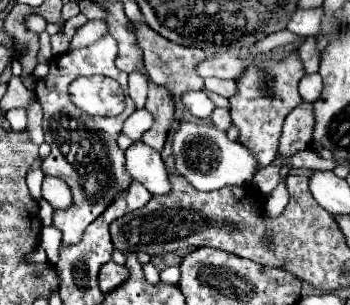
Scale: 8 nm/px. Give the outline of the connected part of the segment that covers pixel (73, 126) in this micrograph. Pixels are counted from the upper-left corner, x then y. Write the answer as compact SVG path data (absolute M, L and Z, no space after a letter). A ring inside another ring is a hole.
M105 36L97 40L95 44L79 50L71 50L67 54L61 54L57 58L51 58L49 62L49 74L37 80L35 84L35 96L39 104L43 106L43 132L45 142L47 136L51 138L51 154L43 158L41 170L49 176L57 176L65 180L73 192L73 206L69 210L55 210L53 212L53 226L61 230L61 246L73 246L83 238L85 228L115 200L115 196L125 190L131 182L131 176L125 170L125 156L123 150L117 146L117 134L123 128L123 122L129 114L135 112L135 104L131 98L127 98L125 110L115 116L101 120L97 116L89 116L81 112L77 106L71 104L67 96L69 84L77 76L91 76L91 74L103 74L109 78L115 78L123 90L127 90L127 72L115 68L117 58L117 42L111 36Z

